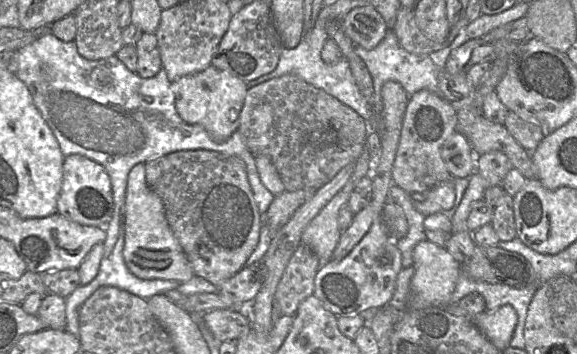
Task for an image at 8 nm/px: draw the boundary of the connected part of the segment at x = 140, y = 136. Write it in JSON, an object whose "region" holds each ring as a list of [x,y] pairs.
{"region":[[[48,32],[18,50],[17,77],[26,85],[42,118],[52,130],[63,156],[85,156],[106,170],[113,197],[113,214],[104,227],[106,239],[104,252],[96,277],[86,285],[80,285],[66,297],[65,330],[79,338],[78,311],[81,305],[101,286],[125,290],[142,299],[173,289],[176,281],[143,280],[134,276],[123,258],[126,232],[126,188],[128,174],[138,163],[182,150],[210,150],[233,155],[243,160],[254,200],[260,214],[265,214],[274,195],[262,184],[254,155],[236,130],[229,138],[215,141],[204,127],[186,123],[177,113],[172,83],[163,67],[152,78],[142,78],[131,72],[117,58],[91,61],[83,58],[74,41],[63,42]]]}

